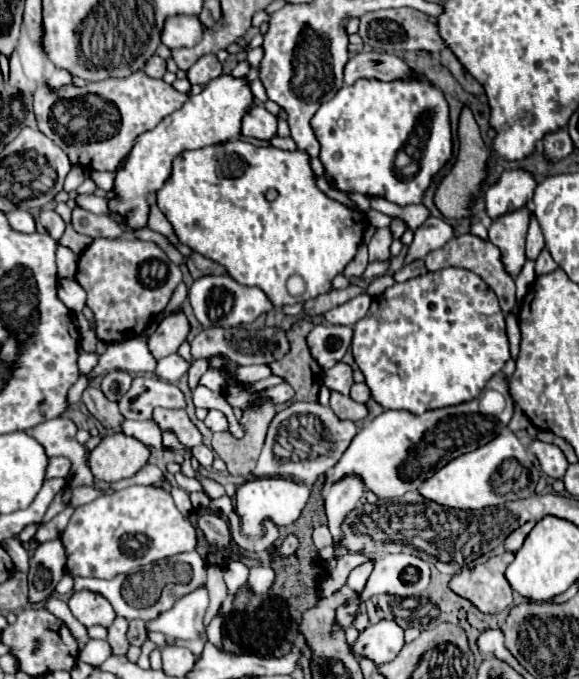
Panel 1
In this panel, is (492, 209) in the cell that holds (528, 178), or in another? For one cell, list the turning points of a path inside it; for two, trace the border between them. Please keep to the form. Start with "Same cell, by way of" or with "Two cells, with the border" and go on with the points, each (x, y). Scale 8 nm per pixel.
Same cell, by way of (504, 200), (500, 208)

